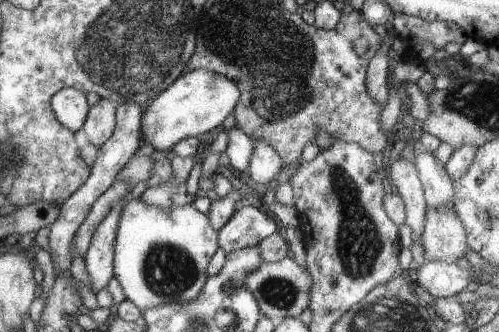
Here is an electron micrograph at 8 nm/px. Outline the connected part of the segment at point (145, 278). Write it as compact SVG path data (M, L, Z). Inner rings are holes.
M139 198L127 199L120 211L120 221L115 233L112 267L125 300L144 311L164 303L184 303L195 299L206 282L208 262L218 249L216 235L217 232L210 227L207 215L202 215L190 204L162 209L154 204L146 205Z

